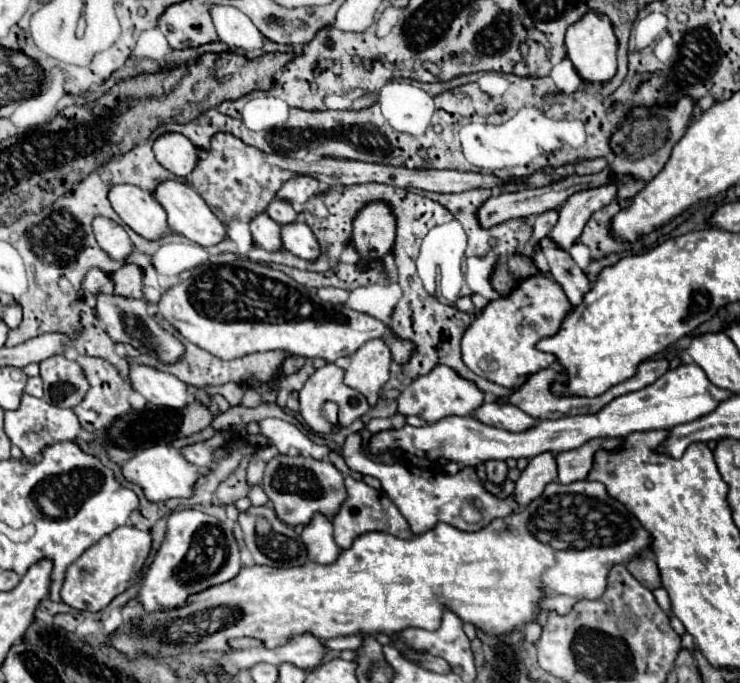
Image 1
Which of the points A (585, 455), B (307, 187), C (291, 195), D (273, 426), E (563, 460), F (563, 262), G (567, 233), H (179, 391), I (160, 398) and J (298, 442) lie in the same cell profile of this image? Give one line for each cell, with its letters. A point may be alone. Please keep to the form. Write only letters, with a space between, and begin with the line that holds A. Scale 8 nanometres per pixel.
A E
B C
D J
F
G
H I

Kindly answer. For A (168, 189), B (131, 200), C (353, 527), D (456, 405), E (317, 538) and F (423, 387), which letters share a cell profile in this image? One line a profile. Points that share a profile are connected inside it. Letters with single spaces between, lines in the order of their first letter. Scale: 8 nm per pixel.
A
B
C
D F
E

